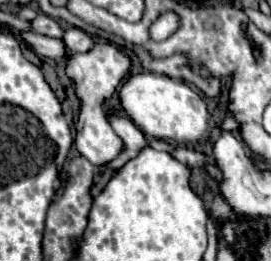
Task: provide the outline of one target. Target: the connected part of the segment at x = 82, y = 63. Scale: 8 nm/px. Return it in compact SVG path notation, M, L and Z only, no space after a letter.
M97 43L89 53L69 55L67 59L67 75L75 81L77 85L75 91L77 91L77 97L81 99L75 147L95 167L103 167L111 163L123 149L121 137L111 129L107 117L103 115L103 103L115 93L115 89L123 83L129 71L131 71L131 59L113 43Z

